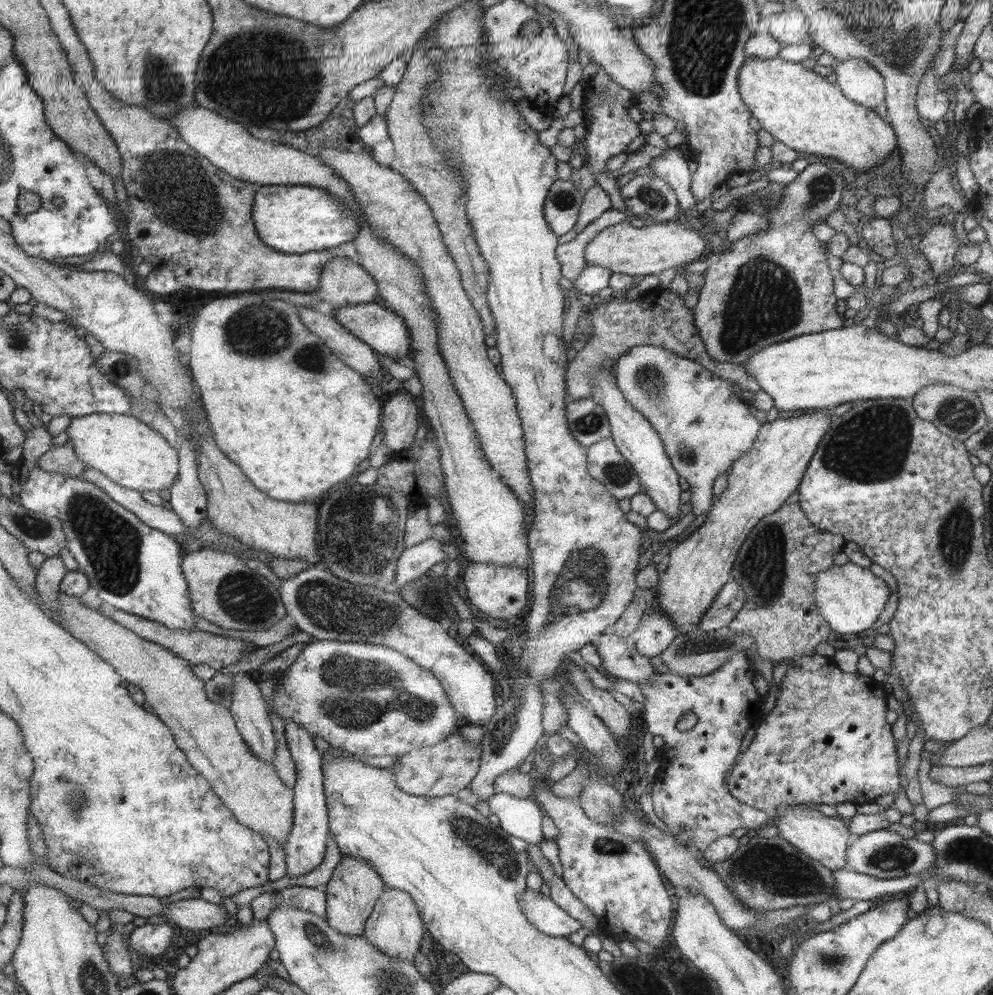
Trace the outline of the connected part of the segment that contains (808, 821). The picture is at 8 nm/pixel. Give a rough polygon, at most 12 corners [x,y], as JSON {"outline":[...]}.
{"outline":[[803,805],[776,816],[779,837],[830,871],[847,868],[851,832]]}

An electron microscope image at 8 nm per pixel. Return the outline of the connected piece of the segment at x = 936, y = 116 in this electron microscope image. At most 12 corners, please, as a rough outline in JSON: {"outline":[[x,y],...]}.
{"outline":[[931,66],[917,86],[917,114],[933,123],[949,108],[939,91]]}

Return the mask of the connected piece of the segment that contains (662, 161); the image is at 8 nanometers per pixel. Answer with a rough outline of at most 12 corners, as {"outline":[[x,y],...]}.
{"outline":[[667,148],[647,166],[675,191],[680,211],[697,200],[689,168],[677,148]]}

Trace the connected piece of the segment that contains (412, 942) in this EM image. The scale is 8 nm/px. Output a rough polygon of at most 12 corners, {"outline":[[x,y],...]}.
{"outline":[[385,888],[362,937],[413,963],[423,922],[412,896]]}

